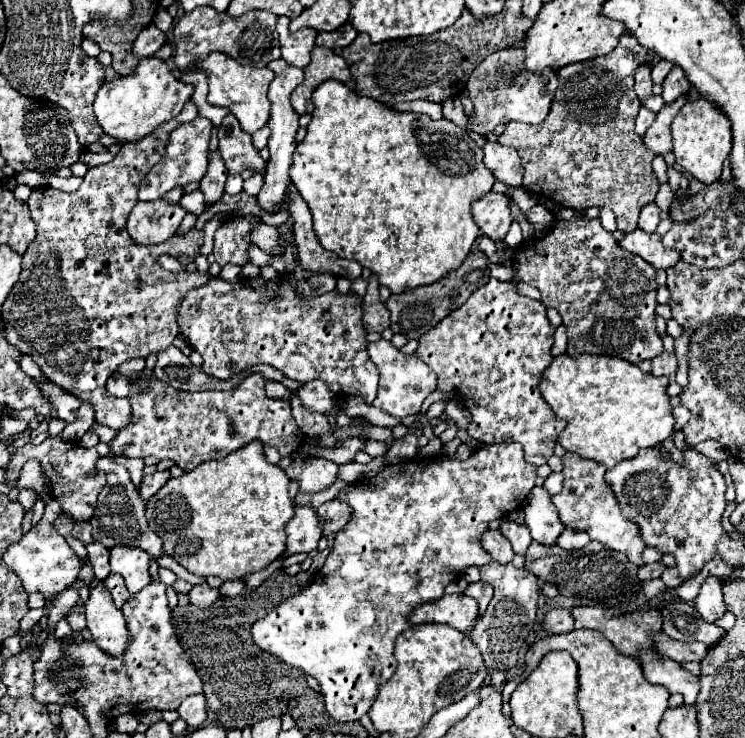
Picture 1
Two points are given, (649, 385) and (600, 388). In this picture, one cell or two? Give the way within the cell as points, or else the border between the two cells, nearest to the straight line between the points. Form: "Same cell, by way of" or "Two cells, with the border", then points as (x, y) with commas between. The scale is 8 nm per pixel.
Same cell, by way of (622, 397), (603, 394)

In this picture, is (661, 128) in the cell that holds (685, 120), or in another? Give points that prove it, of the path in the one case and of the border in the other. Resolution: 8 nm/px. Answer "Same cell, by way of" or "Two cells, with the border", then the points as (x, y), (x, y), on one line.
Two cells, with the border (672, 150), (673, 143), (670, 131), (671, 122), (672, 119), (680, 112), (680, 109), (686, 104), (686, 101), (689, 98)

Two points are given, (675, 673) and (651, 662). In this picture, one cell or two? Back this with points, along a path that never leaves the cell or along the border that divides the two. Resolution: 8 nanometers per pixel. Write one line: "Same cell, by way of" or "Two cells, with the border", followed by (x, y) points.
Same cell, by way of (664, 674)

